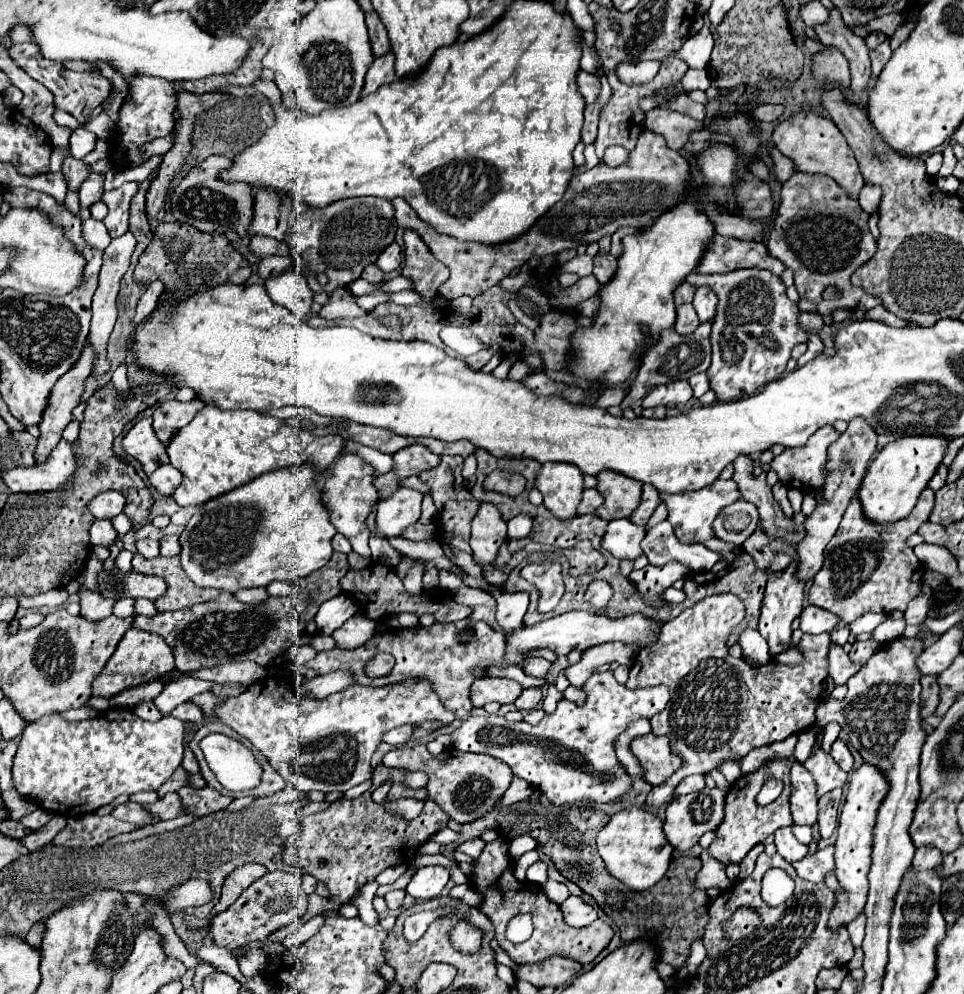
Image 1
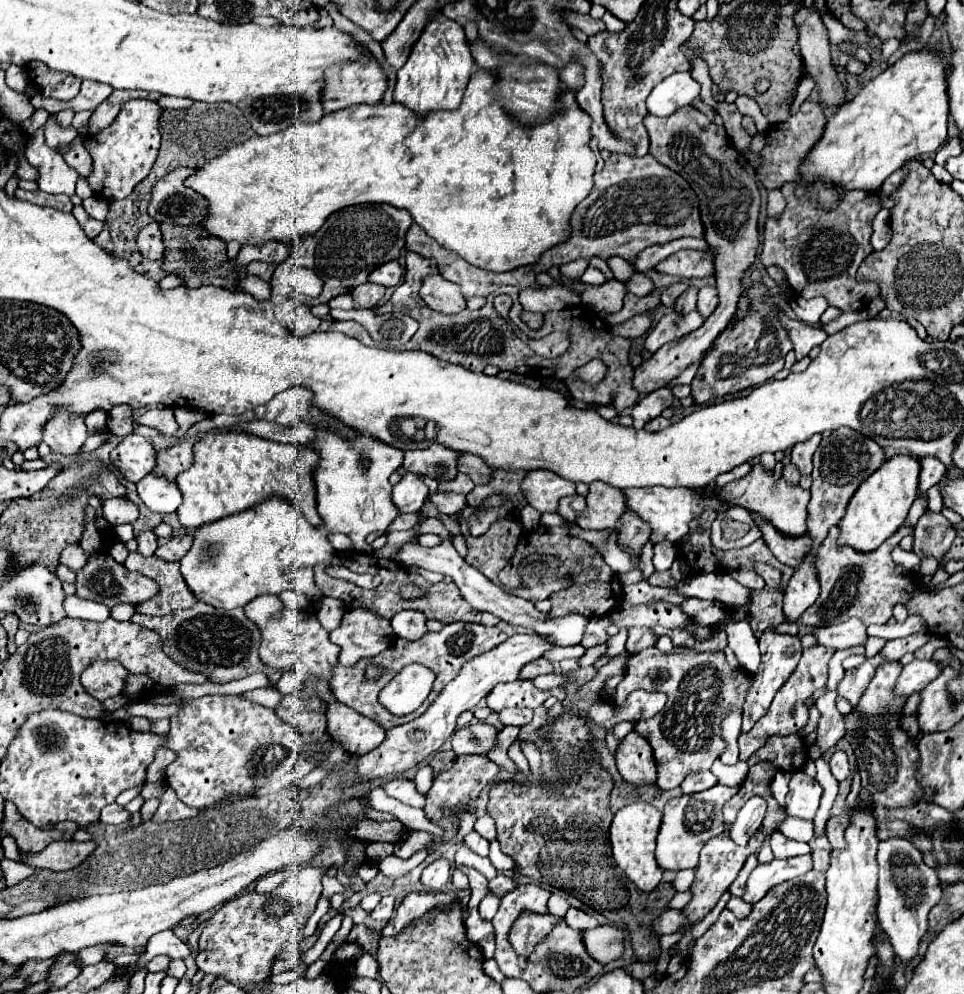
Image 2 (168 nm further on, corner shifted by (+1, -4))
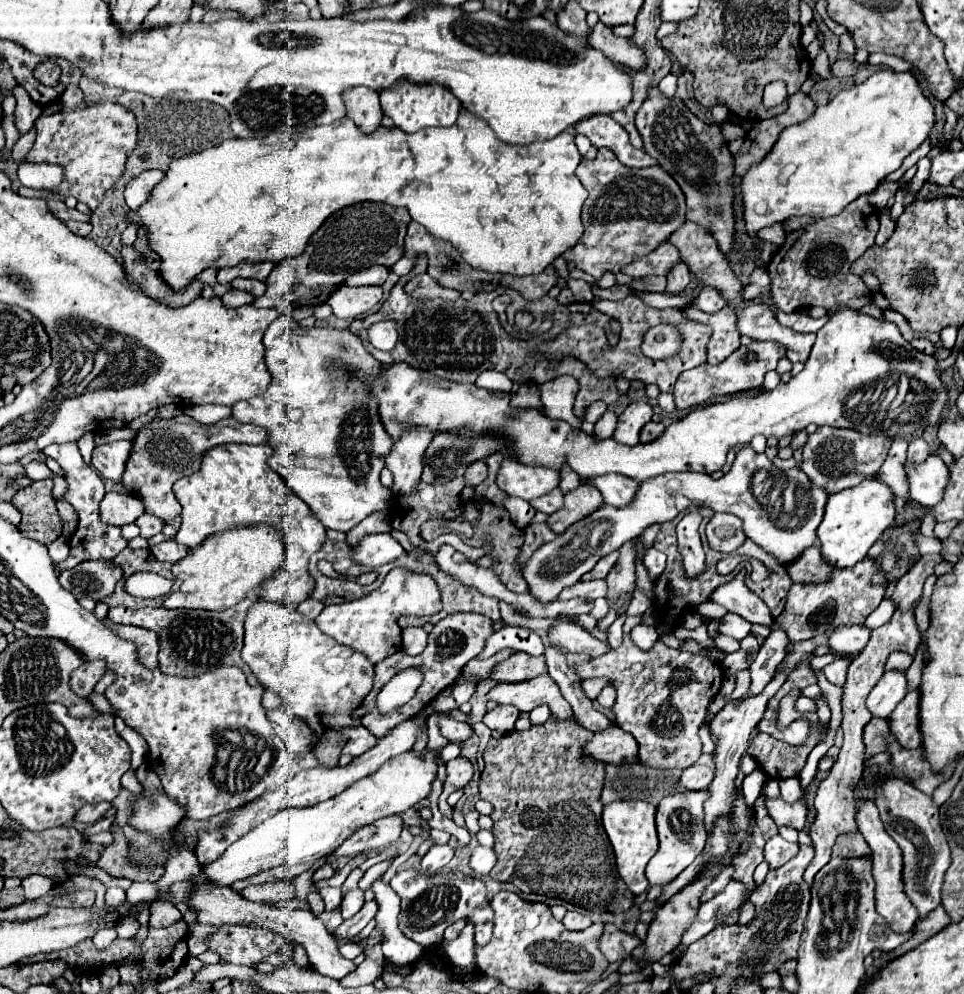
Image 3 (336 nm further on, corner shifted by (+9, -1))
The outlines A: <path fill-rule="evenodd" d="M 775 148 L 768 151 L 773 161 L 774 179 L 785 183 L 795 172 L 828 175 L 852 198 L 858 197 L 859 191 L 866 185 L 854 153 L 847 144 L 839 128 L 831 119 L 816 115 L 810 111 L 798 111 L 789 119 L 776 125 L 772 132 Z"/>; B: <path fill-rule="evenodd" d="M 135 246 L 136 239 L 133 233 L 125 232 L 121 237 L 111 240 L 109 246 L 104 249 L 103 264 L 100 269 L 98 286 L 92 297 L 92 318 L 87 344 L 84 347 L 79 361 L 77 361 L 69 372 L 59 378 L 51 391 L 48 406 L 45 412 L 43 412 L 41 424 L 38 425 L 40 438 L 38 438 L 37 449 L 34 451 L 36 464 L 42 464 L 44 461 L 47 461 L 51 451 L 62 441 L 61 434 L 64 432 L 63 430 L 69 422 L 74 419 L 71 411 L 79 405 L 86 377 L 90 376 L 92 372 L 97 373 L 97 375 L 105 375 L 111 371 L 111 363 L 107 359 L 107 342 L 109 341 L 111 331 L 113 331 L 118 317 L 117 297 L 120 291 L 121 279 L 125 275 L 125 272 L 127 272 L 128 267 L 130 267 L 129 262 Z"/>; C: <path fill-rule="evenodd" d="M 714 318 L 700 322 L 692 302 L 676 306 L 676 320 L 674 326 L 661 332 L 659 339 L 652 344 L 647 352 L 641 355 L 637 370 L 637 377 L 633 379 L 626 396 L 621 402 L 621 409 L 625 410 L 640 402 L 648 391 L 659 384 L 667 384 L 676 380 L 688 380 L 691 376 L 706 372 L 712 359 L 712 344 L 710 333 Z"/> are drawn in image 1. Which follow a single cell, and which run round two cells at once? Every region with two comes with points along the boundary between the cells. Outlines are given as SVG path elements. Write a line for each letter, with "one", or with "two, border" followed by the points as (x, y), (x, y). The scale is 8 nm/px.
A: two, border (775, 148), (792, 163), (795, 171)
B: two, border (87, 342), (94, 354), (91, 366), (92, 371)
C: two, border (700, 322), (690, 333), (680, 334), (674, 326)

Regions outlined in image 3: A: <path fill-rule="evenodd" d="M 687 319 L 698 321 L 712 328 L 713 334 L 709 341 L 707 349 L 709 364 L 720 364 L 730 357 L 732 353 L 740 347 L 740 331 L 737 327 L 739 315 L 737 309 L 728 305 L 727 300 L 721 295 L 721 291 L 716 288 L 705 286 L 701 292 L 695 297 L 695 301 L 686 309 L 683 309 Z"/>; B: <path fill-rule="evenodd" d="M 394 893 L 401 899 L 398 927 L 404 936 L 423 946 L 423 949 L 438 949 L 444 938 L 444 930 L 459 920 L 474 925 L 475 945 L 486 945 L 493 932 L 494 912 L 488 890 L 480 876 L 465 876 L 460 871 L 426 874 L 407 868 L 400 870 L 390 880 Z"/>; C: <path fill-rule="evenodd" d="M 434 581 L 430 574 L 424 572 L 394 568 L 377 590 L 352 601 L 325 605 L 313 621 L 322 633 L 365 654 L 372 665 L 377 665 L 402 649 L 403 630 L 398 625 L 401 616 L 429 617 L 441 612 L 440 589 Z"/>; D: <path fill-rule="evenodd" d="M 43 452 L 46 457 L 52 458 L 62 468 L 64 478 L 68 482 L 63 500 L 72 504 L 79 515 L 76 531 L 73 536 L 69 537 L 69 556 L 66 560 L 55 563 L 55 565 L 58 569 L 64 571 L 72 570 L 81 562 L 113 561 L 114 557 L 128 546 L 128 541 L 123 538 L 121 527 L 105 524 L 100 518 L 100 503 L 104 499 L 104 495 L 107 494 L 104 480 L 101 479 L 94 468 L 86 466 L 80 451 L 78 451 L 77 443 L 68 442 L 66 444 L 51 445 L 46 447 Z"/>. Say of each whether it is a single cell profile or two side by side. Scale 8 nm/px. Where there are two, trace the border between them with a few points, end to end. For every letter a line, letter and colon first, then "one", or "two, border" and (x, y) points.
A: two, border (692, 303), (699, 309), (707, 312), (717, 311), (727, 305)
B: one
C: one
D: one

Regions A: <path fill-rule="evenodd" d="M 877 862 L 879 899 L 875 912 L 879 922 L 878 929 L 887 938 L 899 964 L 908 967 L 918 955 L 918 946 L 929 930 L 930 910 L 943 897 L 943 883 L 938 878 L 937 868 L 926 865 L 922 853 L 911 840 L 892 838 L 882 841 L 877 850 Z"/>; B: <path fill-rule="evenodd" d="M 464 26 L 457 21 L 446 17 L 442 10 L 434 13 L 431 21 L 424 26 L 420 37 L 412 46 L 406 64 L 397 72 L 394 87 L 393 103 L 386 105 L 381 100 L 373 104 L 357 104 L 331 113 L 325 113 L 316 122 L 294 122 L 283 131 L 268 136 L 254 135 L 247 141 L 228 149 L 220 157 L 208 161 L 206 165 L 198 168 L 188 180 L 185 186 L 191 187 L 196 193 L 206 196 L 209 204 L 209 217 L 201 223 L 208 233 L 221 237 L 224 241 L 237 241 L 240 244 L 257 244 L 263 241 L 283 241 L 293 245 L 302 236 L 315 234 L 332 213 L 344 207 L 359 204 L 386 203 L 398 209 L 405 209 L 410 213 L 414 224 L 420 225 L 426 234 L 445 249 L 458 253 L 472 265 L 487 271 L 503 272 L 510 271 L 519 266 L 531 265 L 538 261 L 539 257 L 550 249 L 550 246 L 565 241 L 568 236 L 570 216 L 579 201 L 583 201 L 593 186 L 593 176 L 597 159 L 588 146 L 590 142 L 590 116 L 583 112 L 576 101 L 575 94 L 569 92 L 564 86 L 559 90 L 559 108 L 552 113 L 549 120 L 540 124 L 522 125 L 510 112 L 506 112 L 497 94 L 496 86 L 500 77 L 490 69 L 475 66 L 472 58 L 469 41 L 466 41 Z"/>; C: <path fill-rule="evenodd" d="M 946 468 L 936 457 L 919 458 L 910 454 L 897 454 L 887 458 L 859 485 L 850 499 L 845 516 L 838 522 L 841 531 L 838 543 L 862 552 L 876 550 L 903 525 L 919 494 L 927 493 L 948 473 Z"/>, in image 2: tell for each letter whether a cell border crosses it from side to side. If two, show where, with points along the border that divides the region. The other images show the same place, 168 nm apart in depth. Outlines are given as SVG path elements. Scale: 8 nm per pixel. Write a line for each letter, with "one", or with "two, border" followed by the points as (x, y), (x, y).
A: one
B: two, border (474, 65), (460, 102), (454, 108), (430, 110), (423, 115), (403, 103), (394, 101)
C: two, border (921, 458), (917, 485), (920, 492)

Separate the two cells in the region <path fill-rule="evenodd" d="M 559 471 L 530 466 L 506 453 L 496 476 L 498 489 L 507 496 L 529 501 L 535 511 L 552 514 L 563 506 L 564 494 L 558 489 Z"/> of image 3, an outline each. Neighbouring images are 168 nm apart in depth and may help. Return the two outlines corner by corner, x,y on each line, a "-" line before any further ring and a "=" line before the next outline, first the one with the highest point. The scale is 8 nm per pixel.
506,453
496,476
498,489
507,496
526,501
549,494
558,486
559,471
545,466
530,466
=
558,487
551,490
549,494
543,494
542,497
534,498
529,501
529,505
535,511
543,512
543,514
552,514
563,506
564,494

